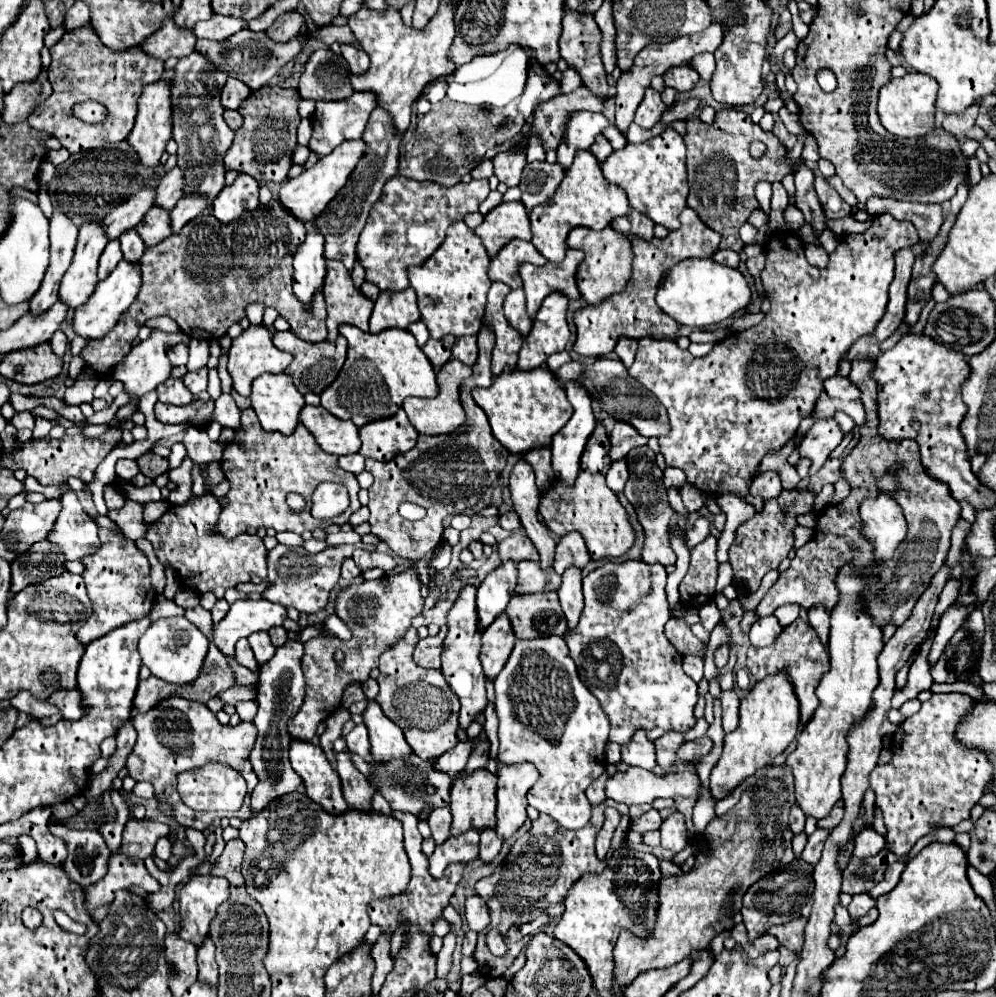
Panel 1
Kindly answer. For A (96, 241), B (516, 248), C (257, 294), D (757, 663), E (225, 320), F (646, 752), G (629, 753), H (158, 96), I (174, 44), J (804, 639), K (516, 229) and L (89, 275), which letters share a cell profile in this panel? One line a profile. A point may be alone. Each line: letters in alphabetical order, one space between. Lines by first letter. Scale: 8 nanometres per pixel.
A L
B
C E
D J
F G
H
I
K

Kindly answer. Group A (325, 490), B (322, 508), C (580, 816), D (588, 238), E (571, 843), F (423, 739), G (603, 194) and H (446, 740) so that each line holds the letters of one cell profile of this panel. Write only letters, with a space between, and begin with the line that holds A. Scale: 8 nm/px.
A B
C
D
E
F H
G

